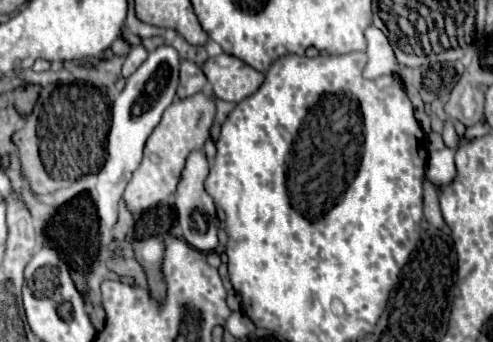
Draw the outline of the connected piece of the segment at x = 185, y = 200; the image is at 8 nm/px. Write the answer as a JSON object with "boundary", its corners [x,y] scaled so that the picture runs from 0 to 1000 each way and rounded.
{"boundary":[[[394,439],[377,462],[377,485],[365,509],[365,532],[357,544],[357,620],[361,620],[361,661],[369,673],[373,702],[402,725],[402,731],[434,731],[442,719],[442,632],[438,632],[438,596],[414,556],[414,520],[422,515],[422,468],[414,444]]]}

